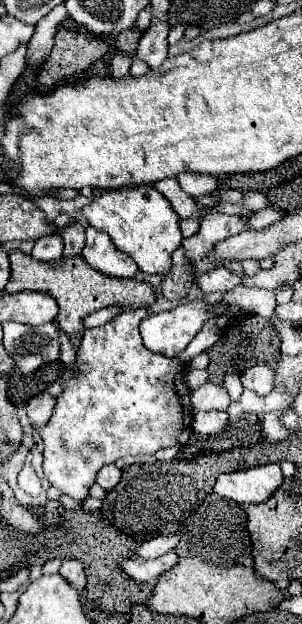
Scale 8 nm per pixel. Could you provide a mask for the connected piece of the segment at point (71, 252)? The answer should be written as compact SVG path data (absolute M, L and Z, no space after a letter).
M74 222L72 226L60 230L60 236L64 240L64 258L80 256L84 248L84 228L78 222Z

